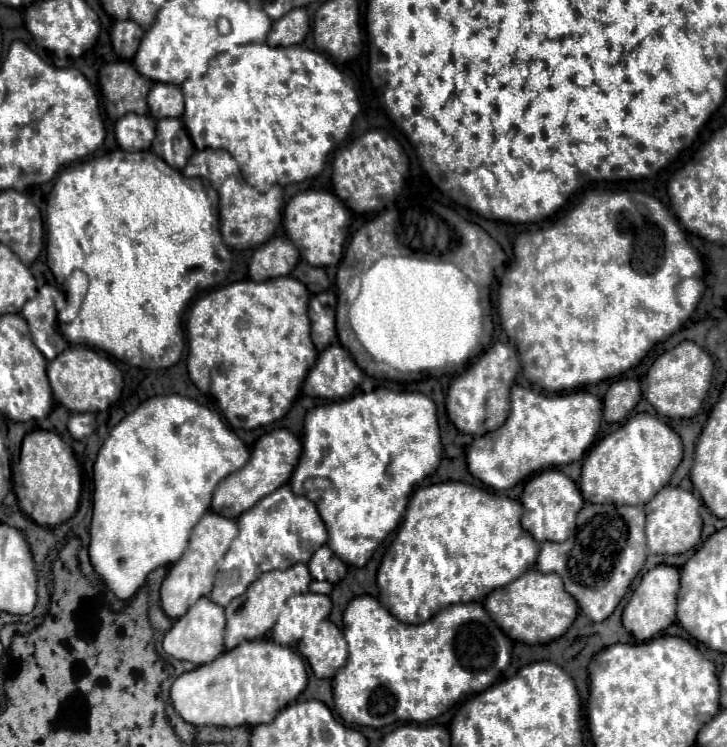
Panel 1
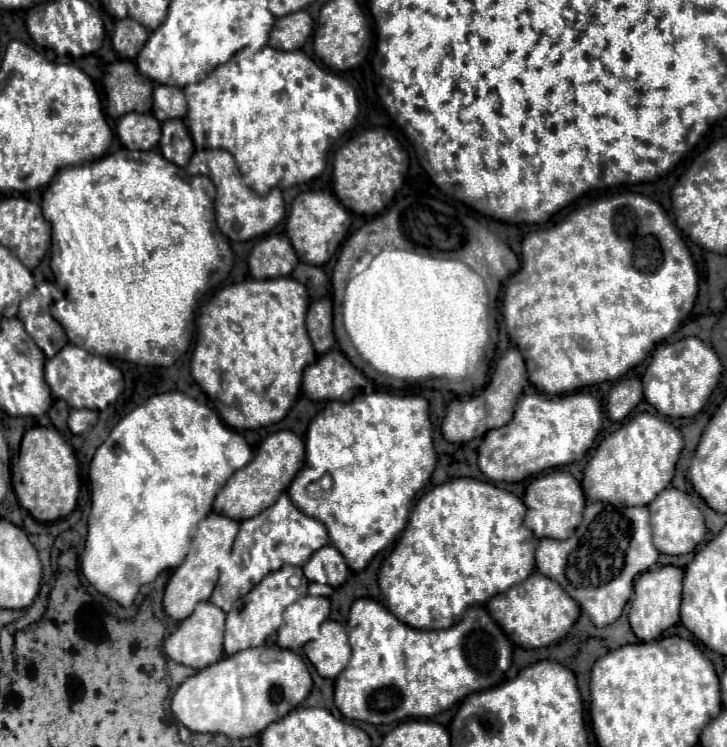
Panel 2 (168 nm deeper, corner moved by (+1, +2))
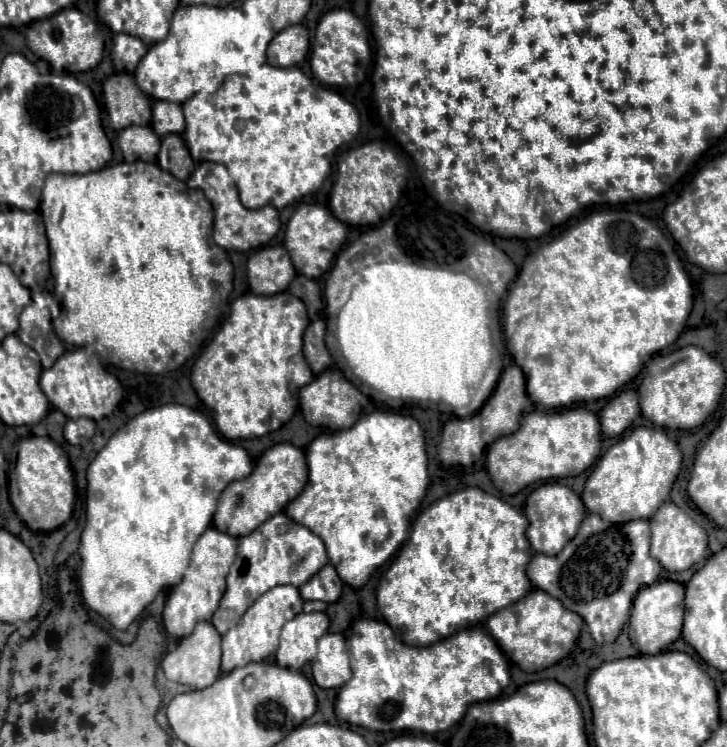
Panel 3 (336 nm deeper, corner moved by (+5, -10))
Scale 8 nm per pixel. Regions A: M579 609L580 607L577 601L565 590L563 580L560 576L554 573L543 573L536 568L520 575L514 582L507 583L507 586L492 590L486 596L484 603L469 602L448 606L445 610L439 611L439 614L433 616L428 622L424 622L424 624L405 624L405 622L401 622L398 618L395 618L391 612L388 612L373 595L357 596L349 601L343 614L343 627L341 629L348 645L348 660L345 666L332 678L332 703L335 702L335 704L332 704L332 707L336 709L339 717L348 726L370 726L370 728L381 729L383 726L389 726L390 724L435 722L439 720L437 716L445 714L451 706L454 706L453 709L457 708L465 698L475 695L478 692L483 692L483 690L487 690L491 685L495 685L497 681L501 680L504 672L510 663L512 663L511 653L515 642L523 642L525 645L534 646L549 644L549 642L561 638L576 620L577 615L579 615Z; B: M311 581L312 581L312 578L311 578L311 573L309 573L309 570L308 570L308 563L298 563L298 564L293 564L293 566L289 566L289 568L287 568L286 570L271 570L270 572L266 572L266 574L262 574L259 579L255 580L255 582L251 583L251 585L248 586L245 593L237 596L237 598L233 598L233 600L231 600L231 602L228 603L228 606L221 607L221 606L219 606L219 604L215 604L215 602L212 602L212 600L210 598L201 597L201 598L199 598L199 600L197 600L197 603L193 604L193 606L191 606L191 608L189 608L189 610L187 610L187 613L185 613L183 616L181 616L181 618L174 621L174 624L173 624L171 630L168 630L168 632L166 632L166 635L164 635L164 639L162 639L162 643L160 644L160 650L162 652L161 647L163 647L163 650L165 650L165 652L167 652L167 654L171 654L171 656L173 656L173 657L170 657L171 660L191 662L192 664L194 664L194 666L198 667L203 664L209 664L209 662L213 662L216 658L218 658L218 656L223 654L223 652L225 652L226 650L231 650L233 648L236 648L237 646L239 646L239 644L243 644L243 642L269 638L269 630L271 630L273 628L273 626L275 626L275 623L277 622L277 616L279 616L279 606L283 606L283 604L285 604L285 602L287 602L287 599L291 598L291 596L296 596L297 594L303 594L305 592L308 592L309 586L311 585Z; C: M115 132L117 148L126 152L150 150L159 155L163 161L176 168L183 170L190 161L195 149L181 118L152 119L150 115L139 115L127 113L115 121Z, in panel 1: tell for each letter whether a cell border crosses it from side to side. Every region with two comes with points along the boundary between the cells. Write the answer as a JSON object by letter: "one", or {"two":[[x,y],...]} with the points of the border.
{"A":{"two":[[484,603],[483,607],[489,616],[514,642]]},"B":{"two":[[224,607],[225,632],[223,643],[226,649]]},"C":{"two":[[156,120],[155,134],[150,149]]}}

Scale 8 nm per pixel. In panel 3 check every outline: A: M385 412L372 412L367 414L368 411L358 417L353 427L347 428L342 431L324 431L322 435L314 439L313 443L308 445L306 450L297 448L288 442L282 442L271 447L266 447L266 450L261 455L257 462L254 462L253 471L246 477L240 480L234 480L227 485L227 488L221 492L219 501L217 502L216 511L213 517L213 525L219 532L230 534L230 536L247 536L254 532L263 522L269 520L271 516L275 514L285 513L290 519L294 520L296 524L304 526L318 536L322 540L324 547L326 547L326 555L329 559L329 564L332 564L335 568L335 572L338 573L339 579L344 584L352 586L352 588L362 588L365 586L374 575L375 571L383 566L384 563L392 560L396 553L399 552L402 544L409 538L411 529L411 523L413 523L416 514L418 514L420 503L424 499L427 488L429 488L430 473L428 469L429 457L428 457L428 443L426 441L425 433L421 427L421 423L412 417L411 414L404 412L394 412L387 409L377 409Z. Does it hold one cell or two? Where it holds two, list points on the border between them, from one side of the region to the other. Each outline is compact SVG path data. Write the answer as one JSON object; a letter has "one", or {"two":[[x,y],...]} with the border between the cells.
{"A":{"two":[[305,450],[307,481],[298,495],[282,510],[283,512]]}}

